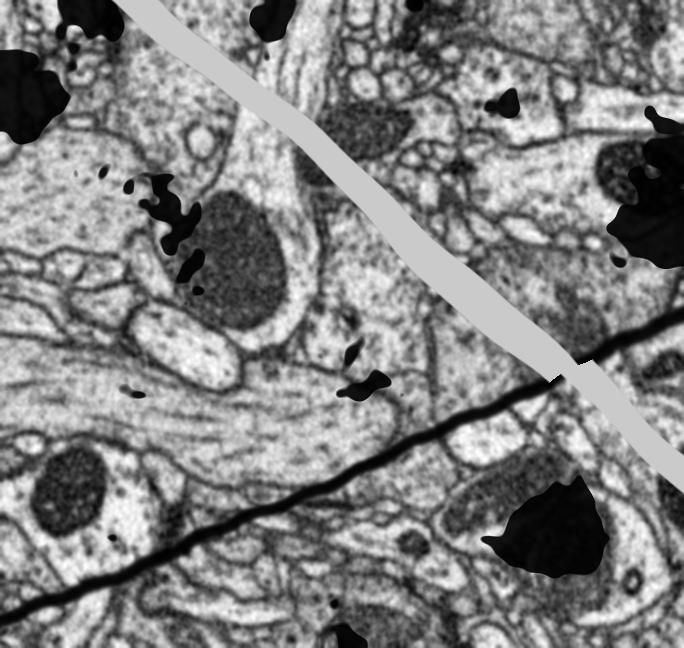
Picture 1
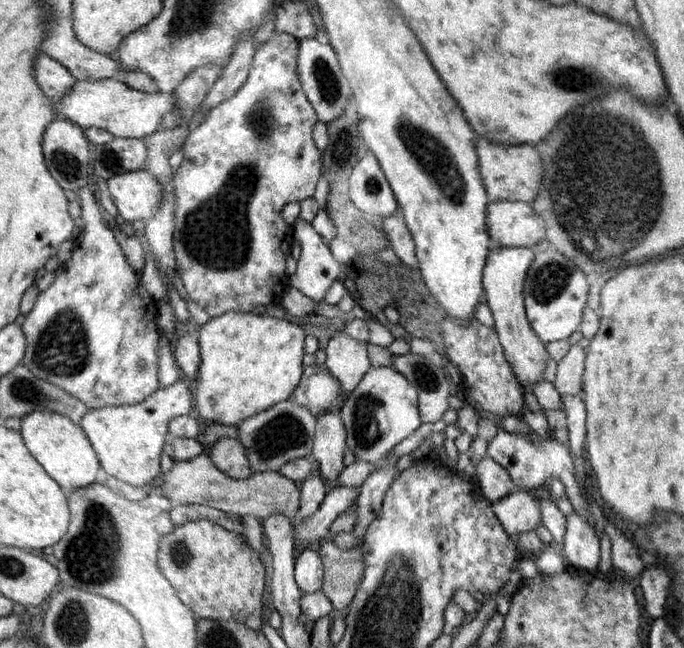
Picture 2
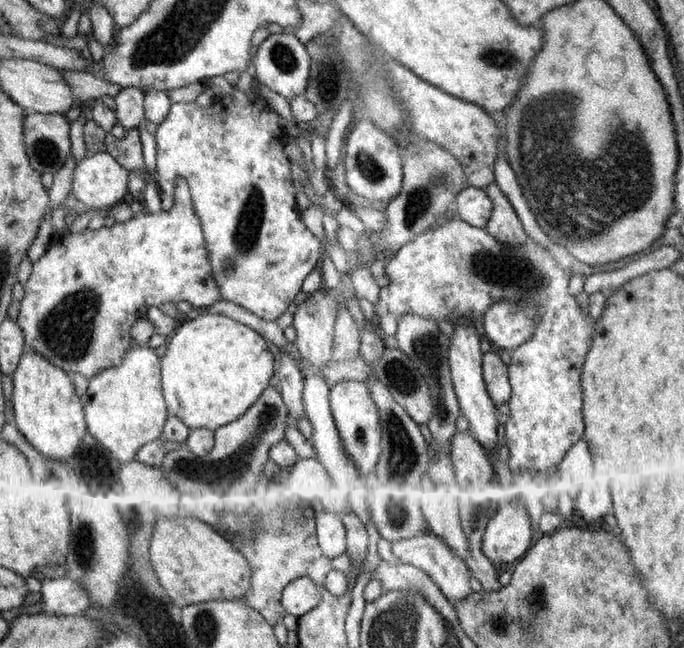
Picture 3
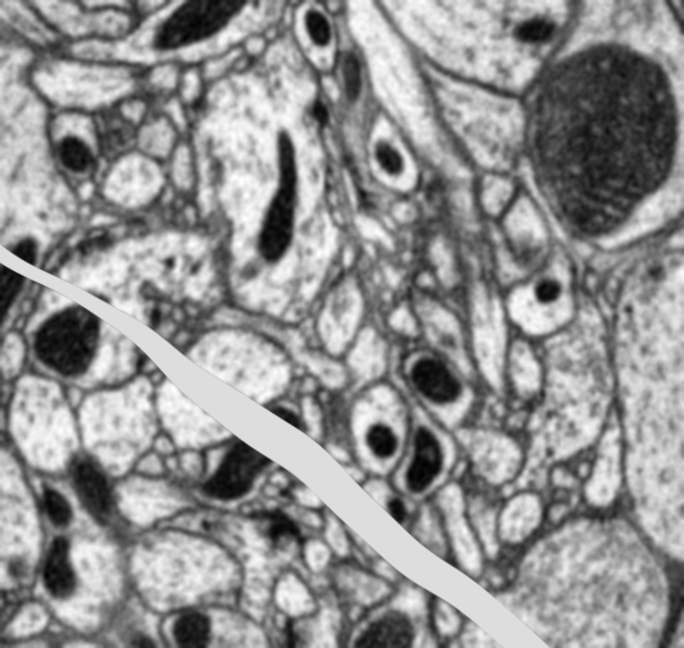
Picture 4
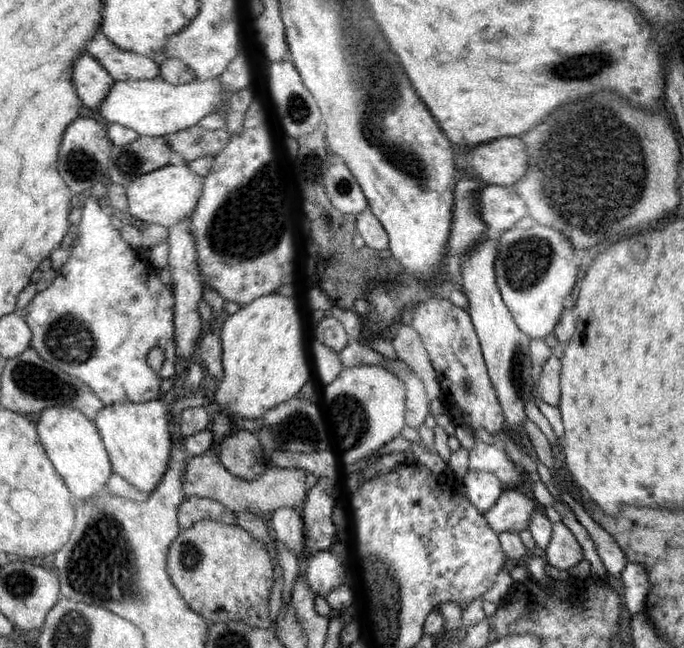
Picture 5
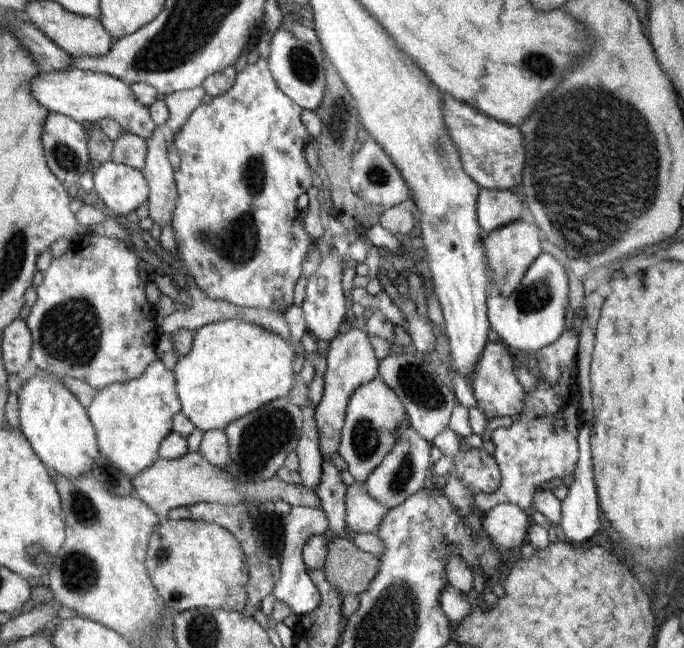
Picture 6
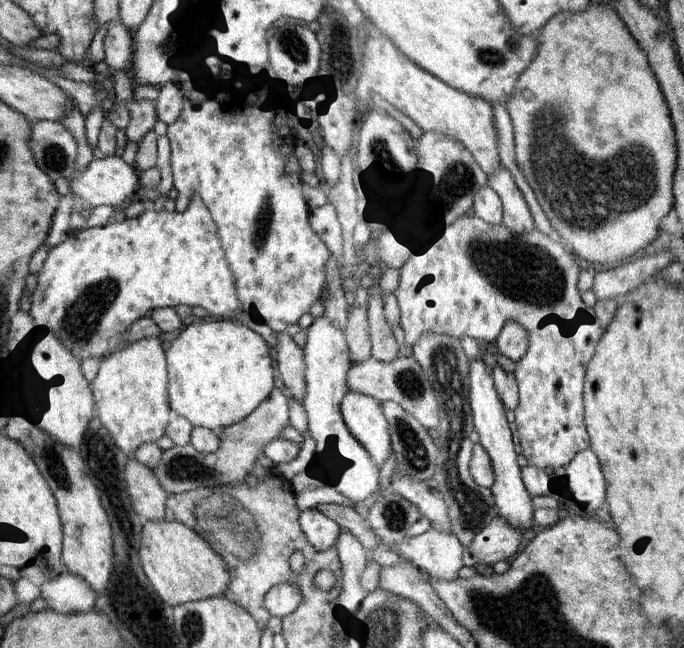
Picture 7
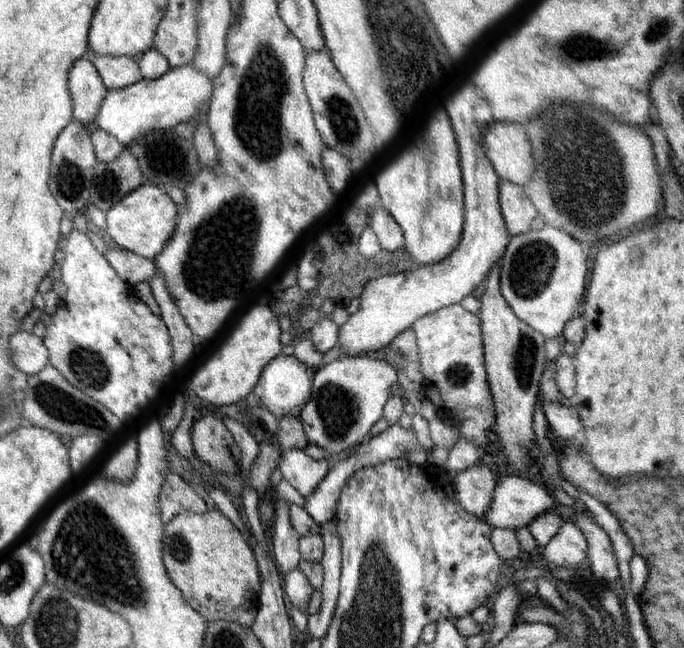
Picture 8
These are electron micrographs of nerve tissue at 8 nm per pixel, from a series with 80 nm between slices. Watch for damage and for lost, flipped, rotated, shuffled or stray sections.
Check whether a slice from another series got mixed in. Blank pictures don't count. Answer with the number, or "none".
1

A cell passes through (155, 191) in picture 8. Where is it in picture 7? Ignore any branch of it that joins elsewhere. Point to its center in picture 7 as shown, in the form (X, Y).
(111, 182)

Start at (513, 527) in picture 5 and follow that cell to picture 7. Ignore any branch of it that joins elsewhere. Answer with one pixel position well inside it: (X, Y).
(500, 540)

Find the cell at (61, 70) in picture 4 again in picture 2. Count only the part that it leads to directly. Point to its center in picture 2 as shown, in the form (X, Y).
(107, 104)

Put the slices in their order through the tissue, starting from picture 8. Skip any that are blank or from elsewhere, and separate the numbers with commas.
8, 5, 2, 6, 4, 3, 7

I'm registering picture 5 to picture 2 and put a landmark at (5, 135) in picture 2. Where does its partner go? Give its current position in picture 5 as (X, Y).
(19, 132)

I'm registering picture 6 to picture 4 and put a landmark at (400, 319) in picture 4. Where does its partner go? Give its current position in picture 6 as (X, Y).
(383, 319)

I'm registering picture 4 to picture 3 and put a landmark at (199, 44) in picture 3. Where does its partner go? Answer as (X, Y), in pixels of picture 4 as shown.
(240, 8)

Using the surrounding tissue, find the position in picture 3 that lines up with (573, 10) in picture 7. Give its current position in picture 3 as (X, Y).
(567, 11)

